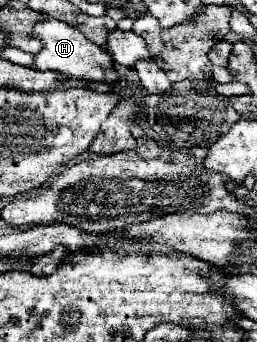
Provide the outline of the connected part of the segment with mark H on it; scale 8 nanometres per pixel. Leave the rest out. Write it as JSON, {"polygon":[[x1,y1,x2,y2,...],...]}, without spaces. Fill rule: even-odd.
{"polygon":[[45,19,33,27,33,35,41,37,43,41,43,49,35,55,35,67,39,71,51,69,51,71,59,71,65,75,73,75,77,79,93,81,93,83,117,83,119,81,119,75,113,69,113,59,105,55,105,51,101,51,99,45,89,41,75,27,57,19]]}

